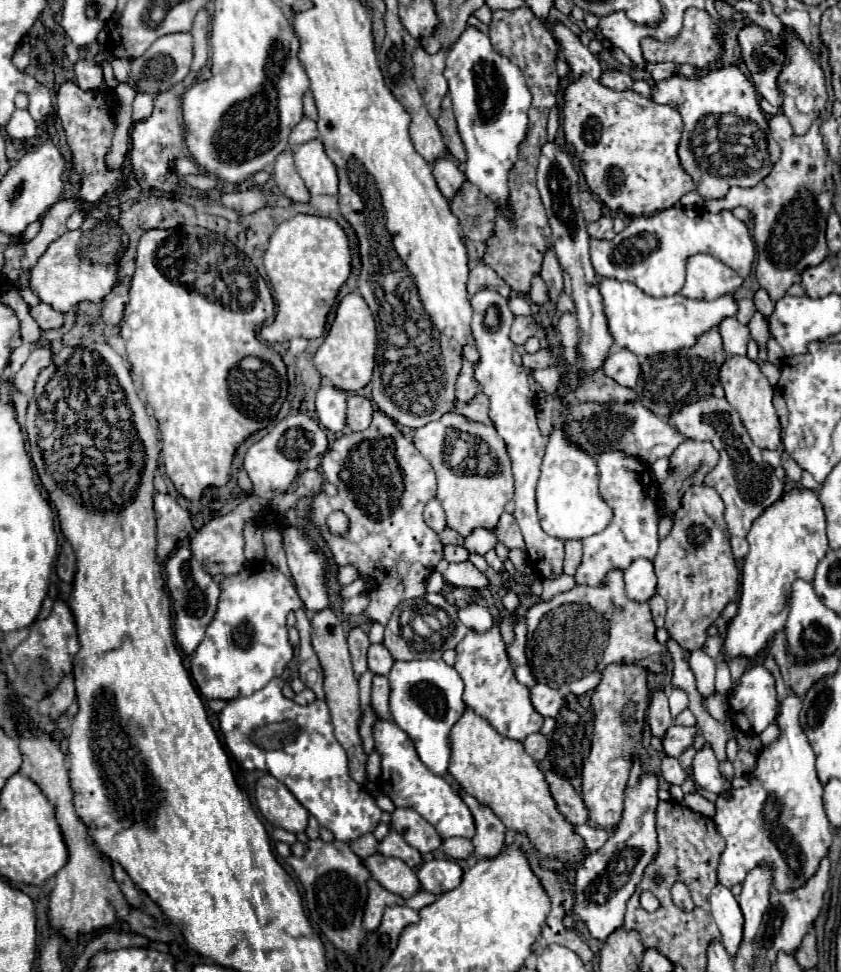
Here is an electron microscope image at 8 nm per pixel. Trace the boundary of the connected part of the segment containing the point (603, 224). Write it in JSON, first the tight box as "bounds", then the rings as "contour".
{"bounds":[587,218,615,240],"contour":[[[599,218],[597,222],[591,222],[587,226],[587,230],[589,230],[589,236],[599,238],[599,240],[611,240],[615,236],[613,220],[611,218]]]}

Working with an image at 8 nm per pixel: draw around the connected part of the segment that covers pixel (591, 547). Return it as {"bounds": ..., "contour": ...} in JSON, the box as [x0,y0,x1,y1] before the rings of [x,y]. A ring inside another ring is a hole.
{"bounds":[575,452,657,586],"contour":[[[605,452],[597,460],[599,466],[599,494],[611,506],[613,518],[609,526],[589,538],[583,538],[583,562],[577,568],[575,582],[587,586],[599,586],[611,568],[625,570],[635,558],[653,560],[657,554],[657,484],[653,482],[653,500],[649,496],[649,488],[645,486],[639,472],[647,472],[647,466],[633,456],[625,456],[623,452]]]}

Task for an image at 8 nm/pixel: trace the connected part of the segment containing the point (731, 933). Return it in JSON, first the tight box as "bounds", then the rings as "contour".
{"bounds":[709,884,743,956],"contour":[[[717,884],[711,890],[709,902],[711,902],[711,914],[723,936],[721,942],[725,950],[731,956],[735,956],[741,942],[741,934],[743,934],[743,914],[737,904],[737,898],[731,894],[729,888],[725,888],[723,884]]]}

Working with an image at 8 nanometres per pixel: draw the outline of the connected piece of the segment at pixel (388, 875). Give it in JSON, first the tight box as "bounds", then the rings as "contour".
{"bounds":[363,854,419,896],"contour":[[[371,854],[363,860],[365,868],[371,872],[371,876],[389,892],[399,896],[413,896],[419,892],[419,880],[415,872],[399,858],[389,858],[383,854]]]}

